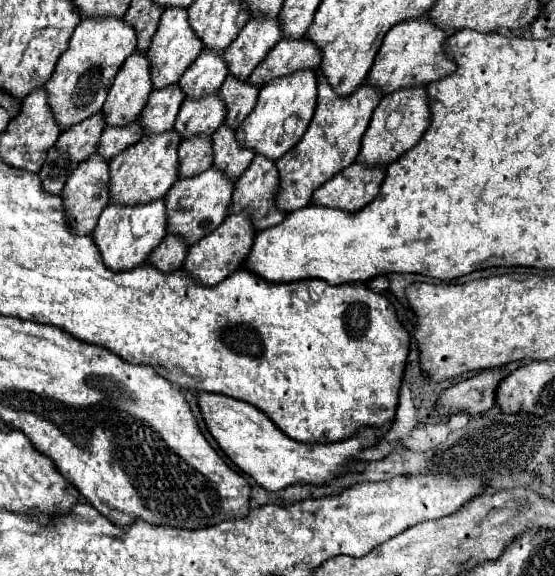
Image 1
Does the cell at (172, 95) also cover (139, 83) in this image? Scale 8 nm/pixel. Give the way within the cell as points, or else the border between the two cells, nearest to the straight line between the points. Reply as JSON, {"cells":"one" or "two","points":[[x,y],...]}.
{"cells":"two","points":[[139,117],[140,113],[144,110],[144,107],[146,107],[146,103],[148,102],[150,93],[153,91],[153,88]]}

